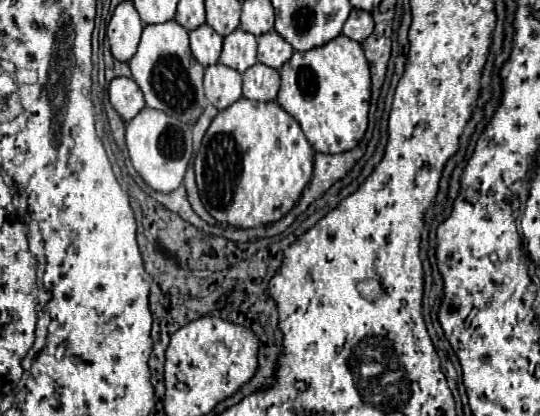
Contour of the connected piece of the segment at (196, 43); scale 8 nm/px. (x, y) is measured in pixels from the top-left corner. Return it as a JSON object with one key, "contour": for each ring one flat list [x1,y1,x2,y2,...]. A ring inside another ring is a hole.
{"contour":[[204,23,196,31,190,31,190,49,200,65,216,65,222,53,222,37]]}

